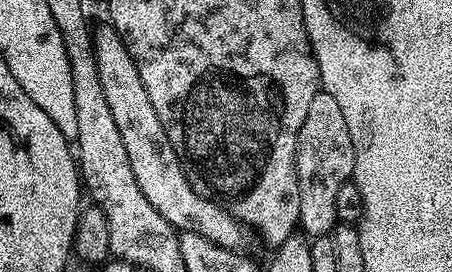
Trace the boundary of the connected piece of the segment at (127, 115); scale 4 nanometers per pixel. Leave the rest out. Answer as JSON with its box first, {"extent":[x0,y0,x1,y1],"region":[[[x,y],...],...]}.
{"extent":[93,25,255,253],"region":[[[112,25],[104,26],[93,31],[93,56],[95,65],[99,69],[99,85],[103,85],[103,94],[107,96],[111,118],[114,119],[123,137],[123,149],[127,149],[127,161],[131,161],[131,173],[135,173],[135,181],[139,181],[139,189],[143,189],[143,197],[147,197],[147,201],[151,201],[151,205],[155,205],[155,209],[159,209],[159,213],[163,213],[163,217],[167,217],[169,224],[176,227],[178,232],[199,233],[215,245],[223,245],[227,249],[242,253],[252,252],[253,239],[255,240],[253,228],[248,227],[246,223],[240,223],[230,211],[223,210],[212,199],[201,195],[193,187],[184,163],[175,153],[163,129],[163,121],[159,121],[159,113],[155,113],[155,105],[151,105],[151,97],[147,97],[147,88],[143,86],[143,81],[139,78],[139,69],[135,69],[135,61],[131,53],[127,53],[127,45],[123,45],[119,33]]]}

